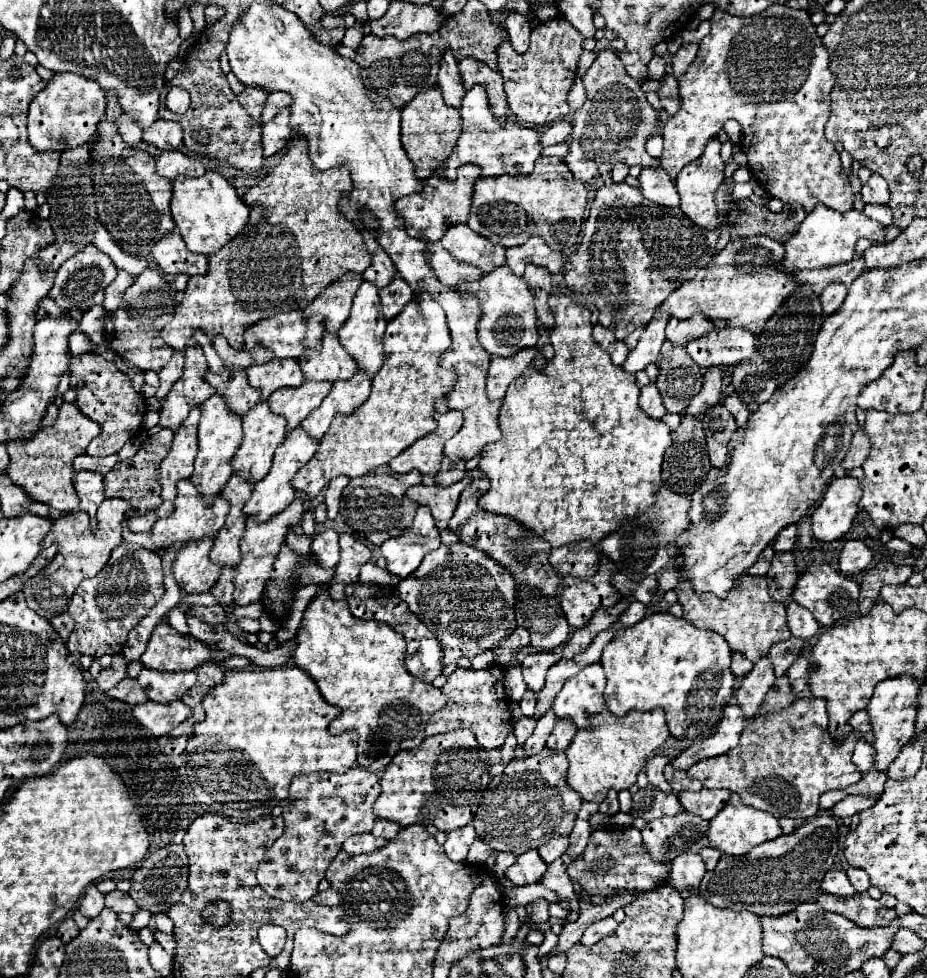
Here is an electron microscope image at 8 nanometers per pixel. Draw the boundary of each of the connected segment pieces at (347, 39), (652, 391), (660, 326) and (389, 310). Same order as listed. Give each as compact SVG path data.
M352 26L352 28L346 30L346 36L344 36L342 44L348 46L348 48L352 48L352 50L358 50L360 40L362 40L362 32L360 32L360 28L358 28L358 26Z
M648 384L640 390L640 408L650 416L650 418L656 418L660 420L664 414L666 414L666 408L662 406L662 398L660 398L660 392L656 390L654 384Z
M656 312L654 318L650 320L650 324L644 328L636 348L628 354L626 362L622 364L622 368L630 374L636 374L640 370L646 368L648 362L656 362L658 354L660 354L660 346L664 344L664 326L668 322L668 316L662 312Z
M396 276L390 286L386 286L386 288L380 290L380 304L382 304L382 314L384 314L384 318L388 318L388 320L396 318L396 314L400 314L400 310L402 310L412 298L414 298L412 288L410 288L400 276Z

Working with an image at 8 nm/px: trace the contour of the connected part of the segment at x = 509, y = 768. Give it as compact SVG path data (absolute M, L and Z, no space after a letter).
M548 748L526 760L506 764L504 772L490 780L480 810L470 822L478 838L496 852L524 854L556 836L570 836L582 798L566 784L566 768L566 754Z

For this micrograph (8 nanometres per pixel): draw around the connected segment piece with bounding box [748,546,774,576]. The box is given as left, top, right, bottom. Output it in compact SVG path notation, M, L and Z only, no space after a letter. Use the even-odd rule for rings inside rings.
M768 546L768 548L760 554L760 558L756 560L756 564L748 568L748 574L752 574L752 576L766 576L766 572L768 572L768 568L770 568L772 556L774 556L774 550L772 550L772 546Z

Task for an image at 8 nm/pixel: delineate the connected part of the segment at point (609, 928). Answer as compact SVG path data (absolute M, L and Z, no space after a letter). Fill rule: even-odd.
M612 916L602 918L602 920L590 924L590 926L584 930L584 934L582 934L582 938L580 938L580 944L584 944L584 946L592 946L592 944L600 942L604 936L612 934L612 932L616 930L616 926L618 926L618 922L616 922Z

